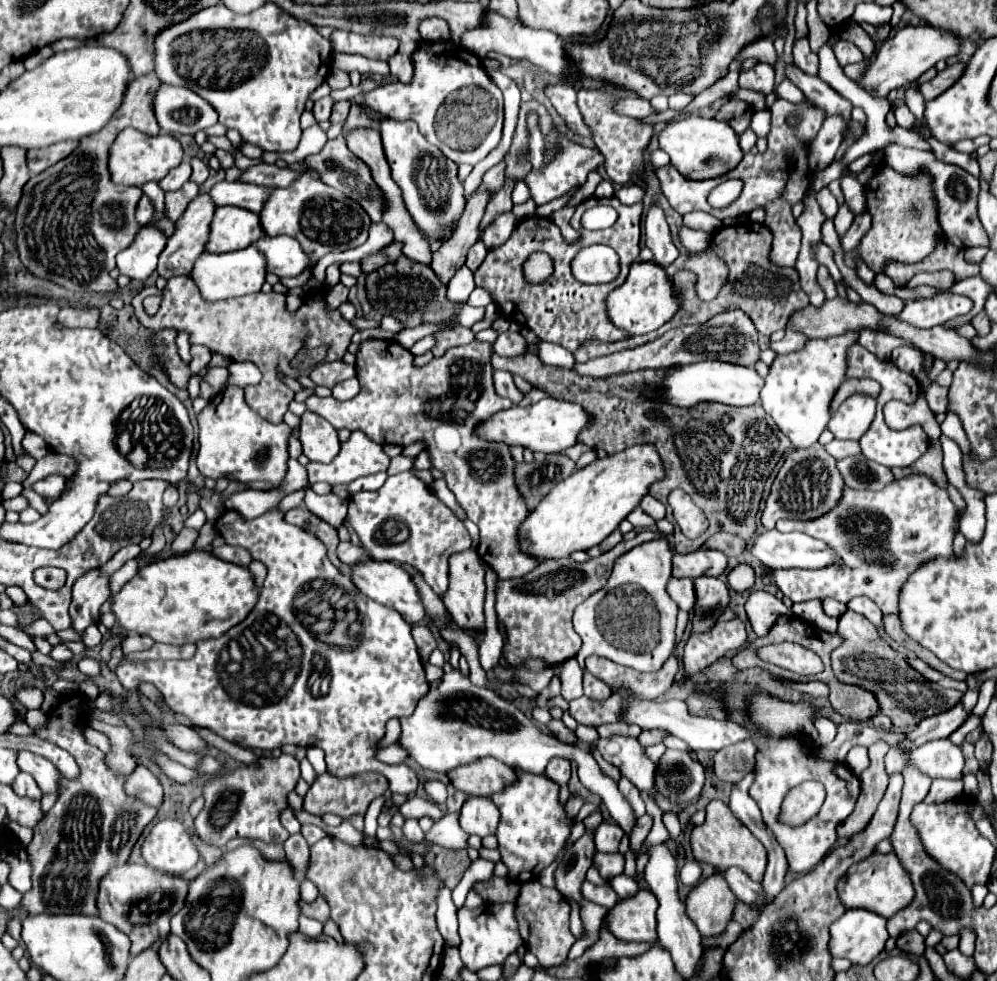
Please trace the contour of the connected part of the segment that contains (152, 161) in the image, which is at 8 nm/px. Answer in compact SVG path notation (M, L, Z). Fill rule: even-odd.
M126 128L122 130L114 144L110 146L108 152L108 170L110 170L110 178L114 184L122 184L122 186L142 186L150 180L160 182L170 168L178 166L184 160L184 152L178 140L174 140L170 134L158 134L158 136L148 136L142 134L134 128Z

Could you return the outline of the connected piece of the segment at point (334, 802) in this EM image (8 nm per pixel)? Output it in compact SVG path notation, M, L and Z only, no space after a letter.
M326 772L326 774L316 776L314 784L306 792L304 804L306 804L306 812L310 812L310 814L324 816L330 812L330 814L338 814L340 818L348 820L354 814L364 816L368 804L376 796L382 796L386 790L388 790L388 782L386 782L386 778L380 778L380 774L362 774L358 778L336 778L336 776Z

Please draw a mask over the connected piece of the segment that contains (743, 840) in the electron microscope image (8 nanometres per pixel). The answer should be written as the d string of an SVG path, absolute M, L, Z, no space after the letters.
M712 800L706 808L706 822L700 826L694 826L692 838L690 838L692 854L698 862L712 864L714 870L728 870L732 866L746 872L754 882L762 882L764 870L766 870L766 848L762 842L732 814L728 804L722 800Z

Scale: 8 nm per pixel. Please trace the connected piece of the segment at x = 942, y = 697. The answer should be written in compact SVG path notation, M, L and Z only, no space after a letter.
M846 610L846 614L842 614L838 618L838 634L844 638L844 642L832 654L832 668L834 668L836 678L844 684L854 684L854 686L860 686L860 688L872 692L880 706L880 712L892 720L894 728L904 728L904 726L914 724L914 714L902 710L902 706L916 708L916 716L918 716L916 720L920 720L924 716L932 716L936 712L948 710L950 706L960 702L962 692L942 688L942 686L930 682L928 678L924 678L920 672L916 672L908 664L908 660L906 660L908 656L894 650L878 634L876 626L868 618L856 614L852 610Z

